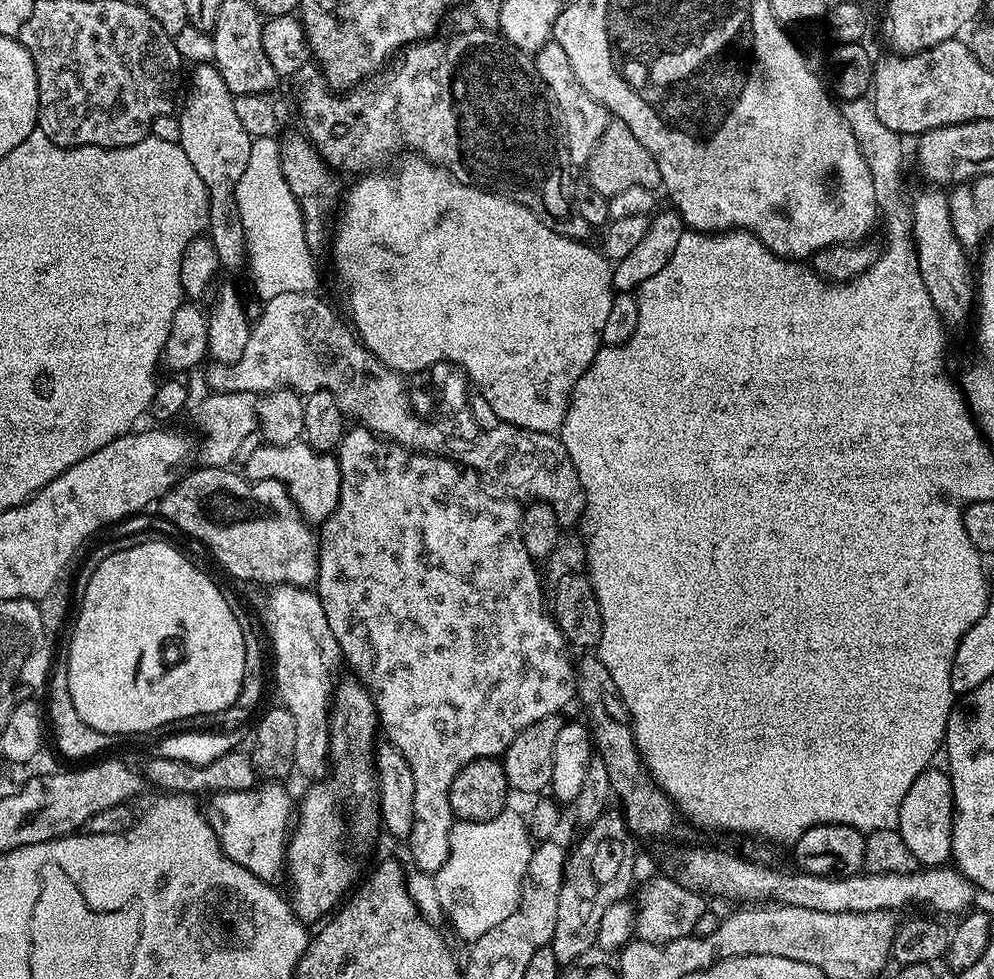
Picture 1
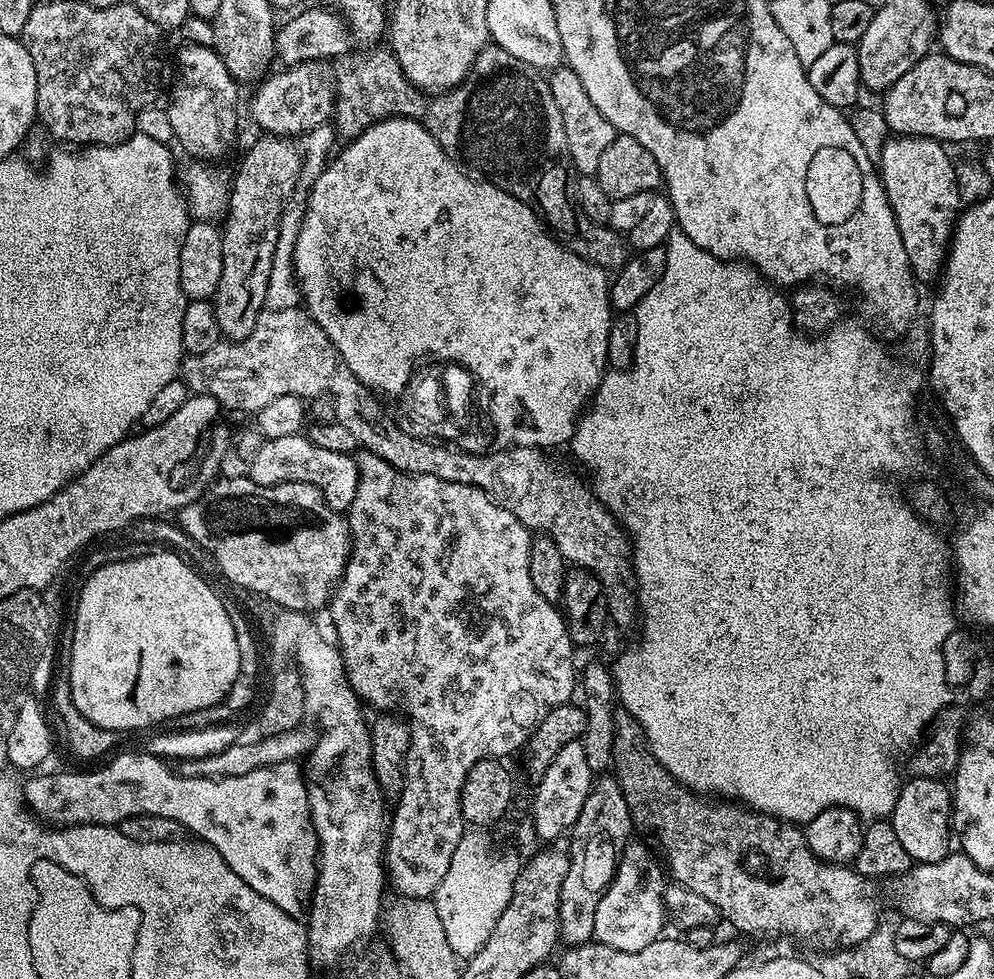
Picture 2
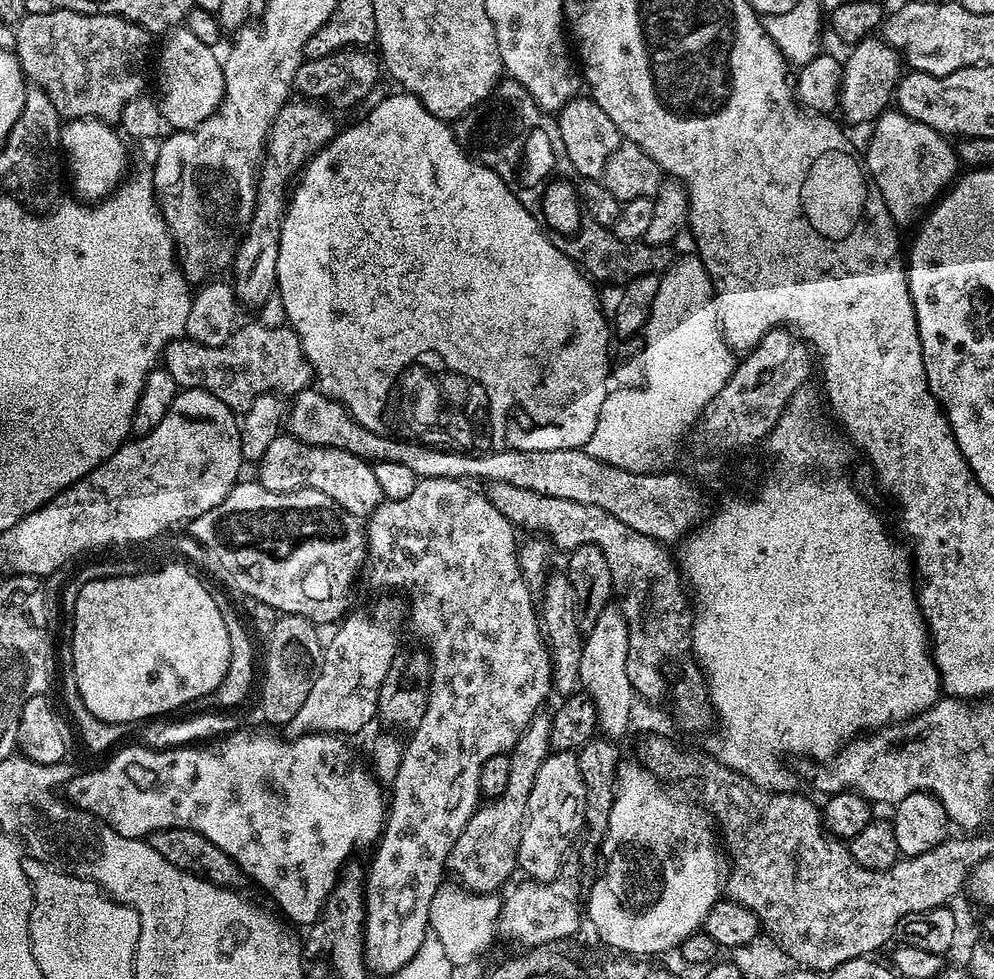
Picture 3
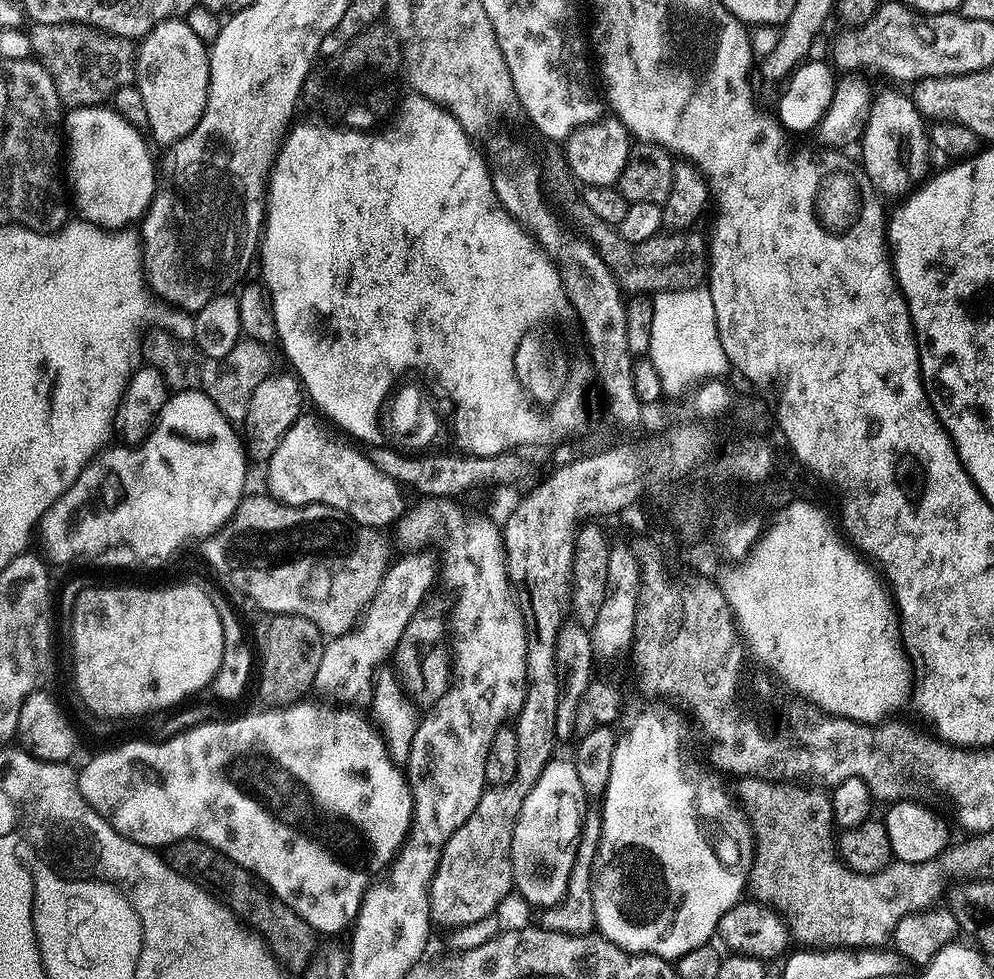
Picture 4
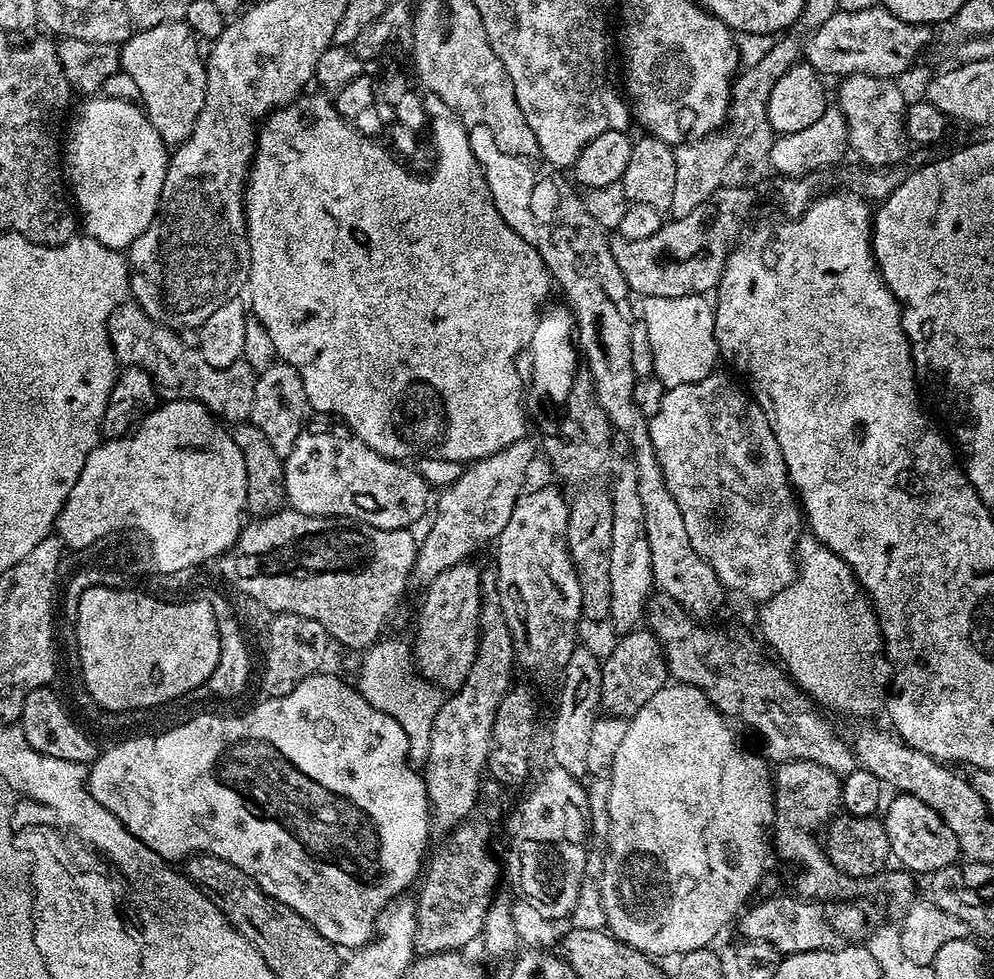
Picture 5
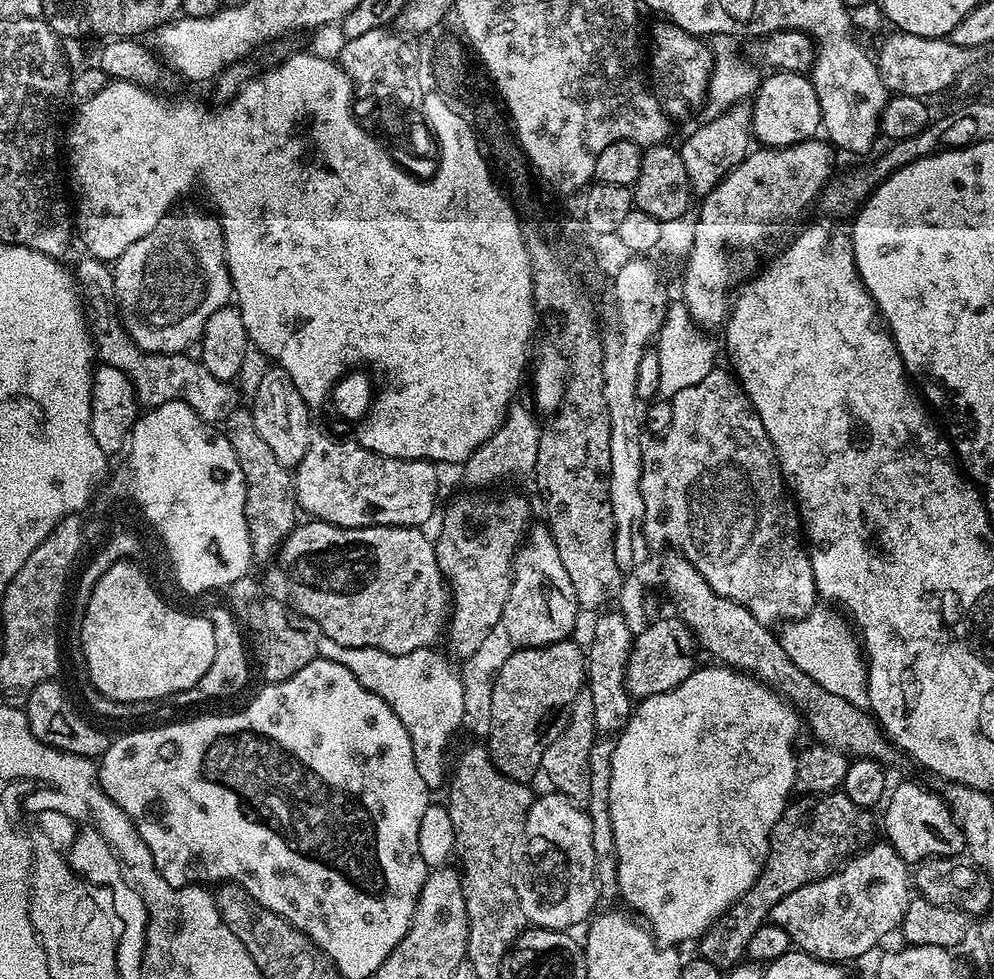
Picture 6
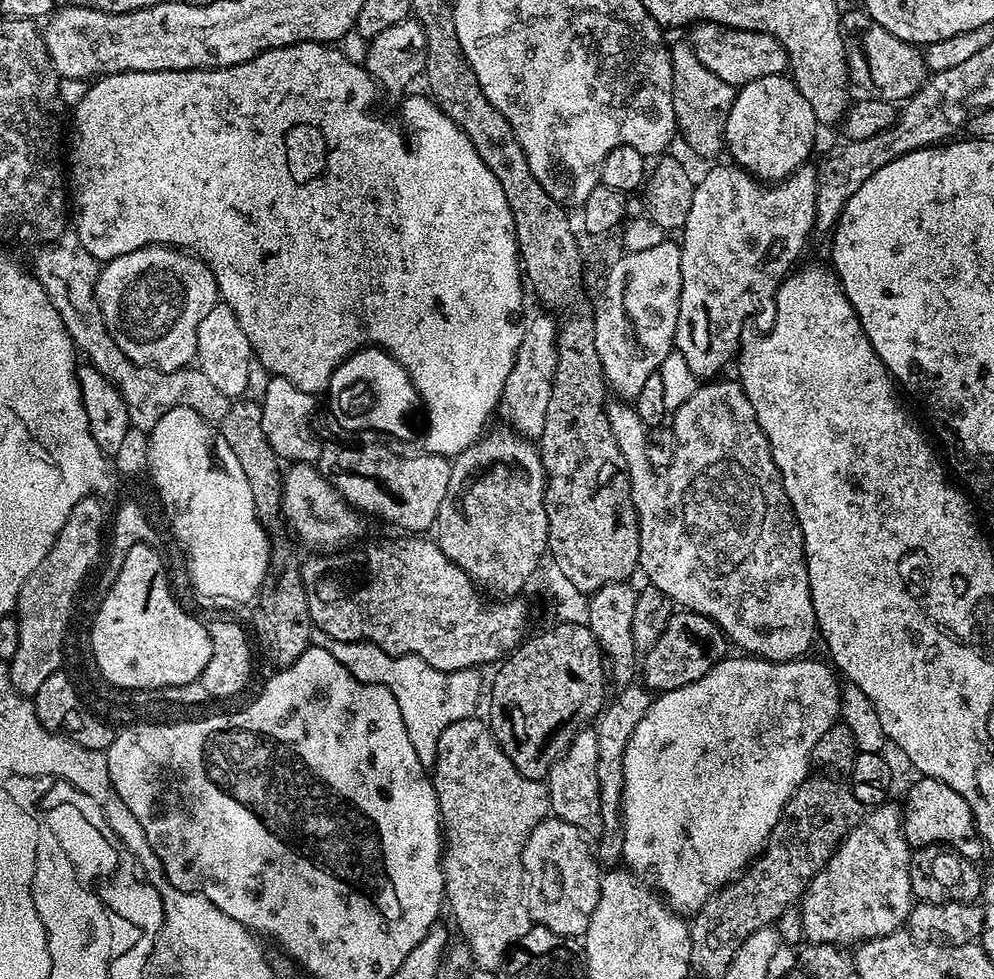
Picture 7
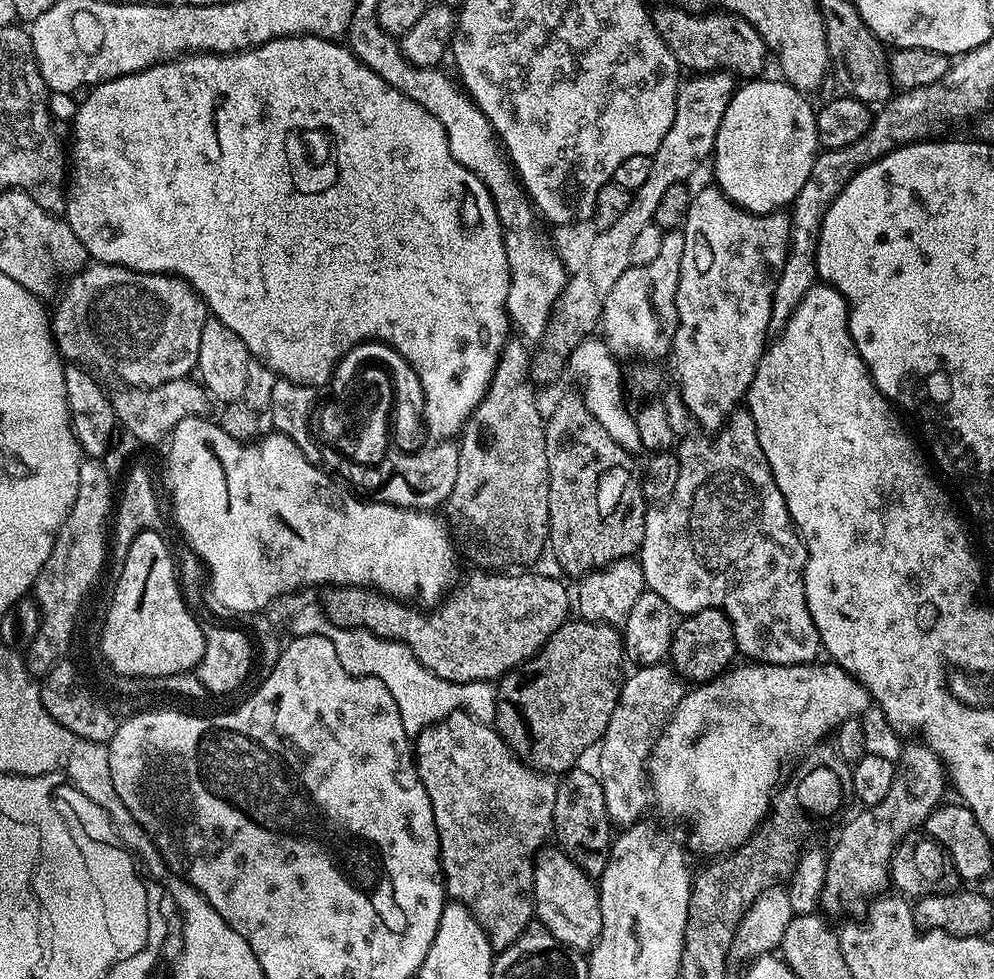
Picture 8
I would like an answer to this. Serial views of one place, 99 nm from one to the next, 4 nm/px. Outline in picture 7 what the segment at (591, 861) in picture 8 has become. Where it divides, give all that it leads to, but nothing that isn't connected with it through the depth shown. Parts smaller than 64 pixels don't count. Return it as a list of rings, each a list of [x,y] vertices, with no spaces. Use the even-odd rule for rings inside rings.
[[[585,726],[570,742],[563,756],[559,756],[552,763],[552,769],[548,771],[546,777],[551,815],[557,820],[579,828],[588,838],[599,837],[605,825],[605,820],[602,818],[602,805],[599,801],[596,762],[598,762],[596,729],[592,726]]]

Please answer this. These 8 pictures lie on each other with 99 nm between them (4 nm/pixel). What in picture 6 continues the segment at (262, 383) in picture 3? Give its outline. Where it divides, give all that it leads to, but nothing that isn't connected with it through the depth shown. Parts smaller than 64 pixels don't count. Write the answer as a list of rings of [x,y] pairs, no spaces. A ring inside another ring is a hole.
[[[84,258],[77,268],[74,268],[74,279],[78,285],[78,291],[82,297],[82,307],[86,313],[86,323],[94,345],[94,352],[103,363],[110,366],[118,366],[136,391],[136,399],[145,409],[157,408],[166,402],[182,402],[194,409],[199,416],[208,424],[213,426],[223,425],[230,414],[241,403],[242,396],[235,383],[222,380],[220,377],[210,374],[206,366],[199,359],[196,360],[192,354],[183,352],[147,352],[137,346],[130,338],[130,334],[120,322],[120,309],[116,302],[116,277],[113,269],[105,261],[95,258]]]

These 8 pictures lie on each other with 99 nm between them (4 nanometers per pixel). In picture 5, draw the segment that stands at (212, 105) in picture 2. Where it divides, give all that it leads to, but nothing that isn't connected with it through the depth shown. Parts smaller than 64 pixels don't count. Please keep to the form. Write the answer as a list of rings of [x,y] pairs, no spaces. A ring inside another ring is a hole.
[[[183,21],[160,23],[150,30],[140,31],[138,34],[119,45],[120,69],[137,83],[140,94],[140,104],[145,116],[158,131],[159,137],[169,146],[179,146],[188,139],[196,125],[198,114],[205,105],[205,84],[207,65],[198,50],[198,40],[188,25]]]

